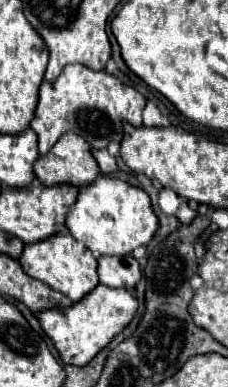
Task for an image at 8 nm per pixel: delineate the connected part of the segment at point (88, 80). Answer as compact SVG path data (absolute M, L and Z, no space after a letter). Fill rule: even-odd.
M69 65L57 81L43 81L39 87L39 103L35 109L35 119L31 121L31 129L39 137L39 153L47 155L59 137L69 131L85 137L93 149L107 149L109 145L121 141L125 123L143 127L141 115L145 103L147 101L139 91L123 85L113 75L81 65Z

